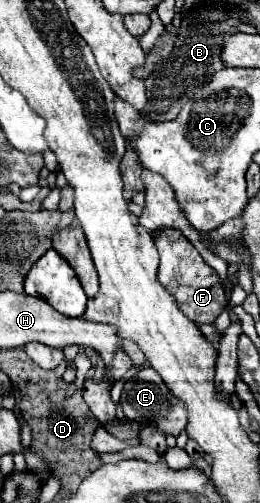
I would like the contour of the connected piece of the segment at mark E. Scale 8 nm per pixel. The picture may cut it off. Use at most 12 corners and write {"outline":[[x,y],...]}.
{"outline":[[151,367],[121,393],[129,421],[153,423],[177,437],[187,425],[185,403]]}

